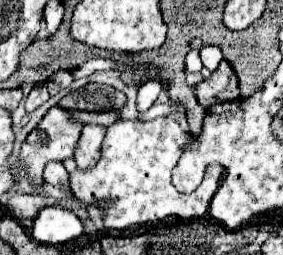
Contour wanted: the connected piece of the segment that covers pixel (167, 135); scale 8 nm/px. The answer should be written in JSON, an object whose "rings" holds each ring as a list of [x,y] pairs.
{"rings":[[[157,117],[153,121],[119,121],[107,127],[101,157],[89,169],[75,169],[69,177],[73,195],[85,203],[105,203],[103,225],[107,229],[125,229],[147,221],[161,221],[165,217],[182,220],[198,219],[208,213],[211,197],[215,195],[223,167],[211,163],[205,169],[203,183],[191,193],[179,193],[171,183],[171,171],[179,163],[189,131],[185,131],[173,117]]]}

